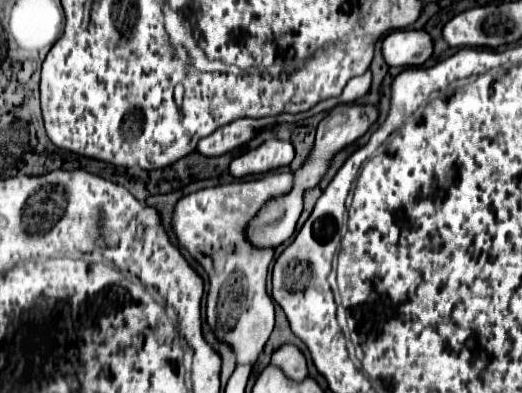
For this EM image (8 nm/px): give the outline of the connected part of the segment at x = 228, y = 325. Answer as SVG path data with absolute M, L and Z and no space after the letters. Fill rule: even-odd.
M273 170L257 180L237 180L197 190L183 196L173 210L173 232L179 238L179 244L183 244L209 274L207 324L221 342L233 348L239 364L253 366L257 362L275 324L273 300L265 290L273 250L251 246L243 236L243 228L269 198L287 194L291 186L291 172ZM219 292L223 294L221 304L217 304Z

